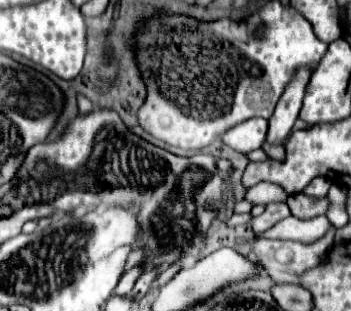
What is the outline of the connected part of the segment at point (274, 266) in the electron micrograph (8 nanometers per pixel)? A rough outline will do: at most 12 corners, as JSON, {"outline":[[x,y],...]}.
{"outline":[[332,231],[314,241],[258,239],[258,265],[276,283],[300,283],[332,249]]}

